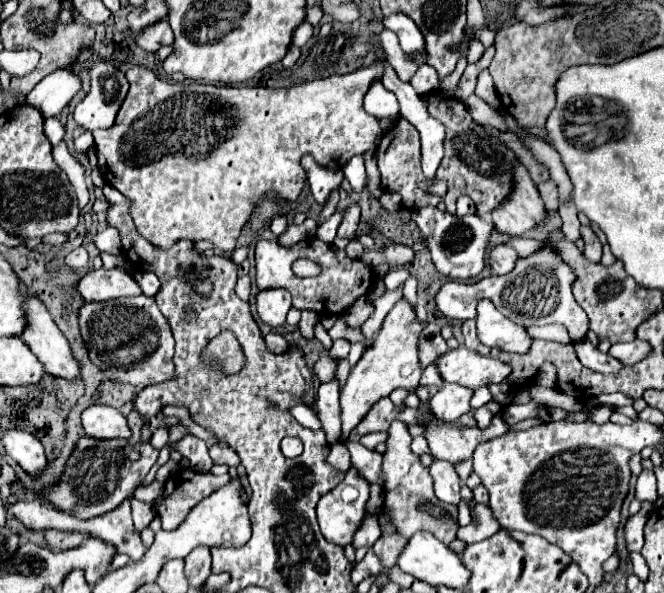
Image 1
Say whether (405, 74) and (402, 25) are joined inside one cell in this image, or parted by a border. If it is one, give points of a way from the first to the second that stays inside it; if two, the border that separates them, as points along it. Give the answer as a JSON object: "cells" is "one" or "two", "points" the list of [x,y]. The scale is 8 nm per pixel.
{"cells":"two","points":[[383,27],[395,32],[404,54],[415,58],[419,62]]}

